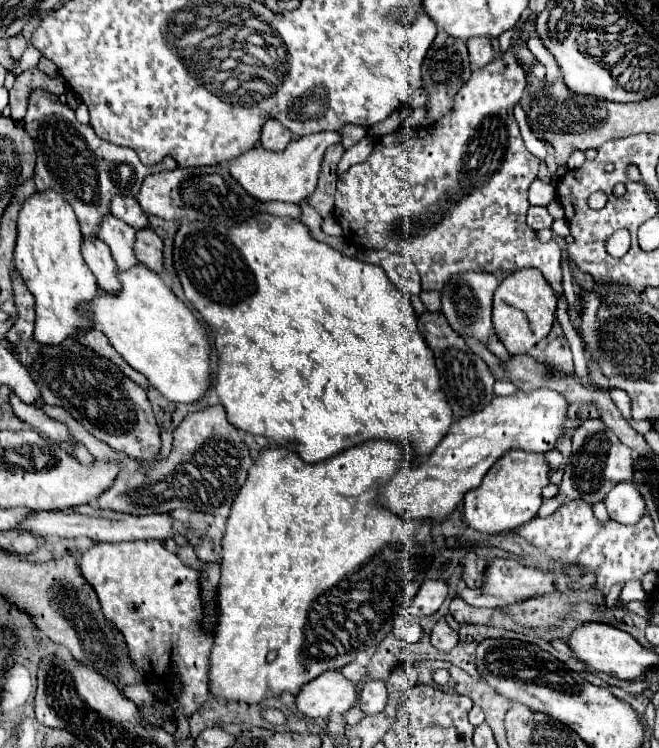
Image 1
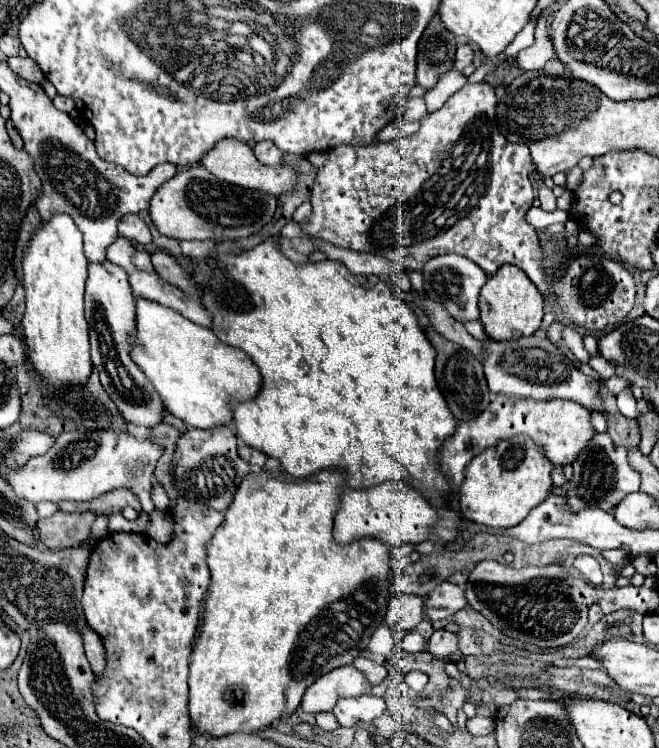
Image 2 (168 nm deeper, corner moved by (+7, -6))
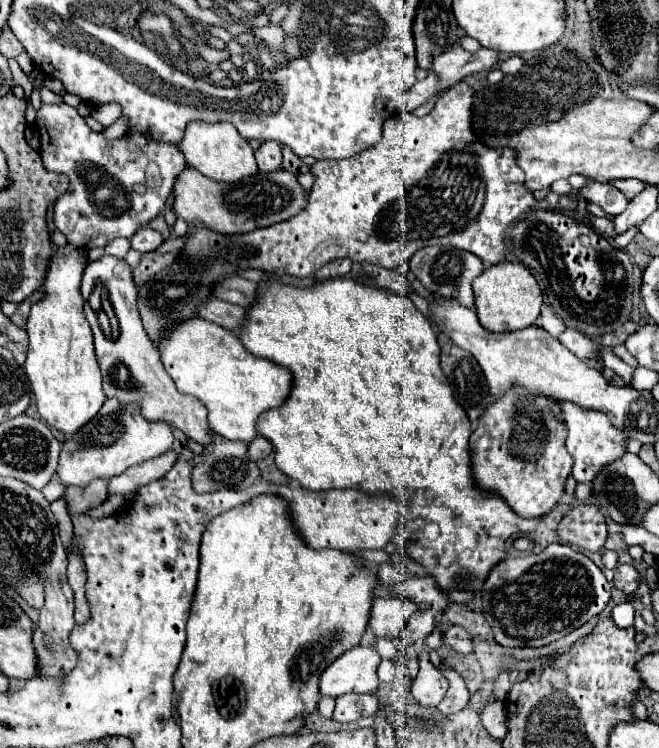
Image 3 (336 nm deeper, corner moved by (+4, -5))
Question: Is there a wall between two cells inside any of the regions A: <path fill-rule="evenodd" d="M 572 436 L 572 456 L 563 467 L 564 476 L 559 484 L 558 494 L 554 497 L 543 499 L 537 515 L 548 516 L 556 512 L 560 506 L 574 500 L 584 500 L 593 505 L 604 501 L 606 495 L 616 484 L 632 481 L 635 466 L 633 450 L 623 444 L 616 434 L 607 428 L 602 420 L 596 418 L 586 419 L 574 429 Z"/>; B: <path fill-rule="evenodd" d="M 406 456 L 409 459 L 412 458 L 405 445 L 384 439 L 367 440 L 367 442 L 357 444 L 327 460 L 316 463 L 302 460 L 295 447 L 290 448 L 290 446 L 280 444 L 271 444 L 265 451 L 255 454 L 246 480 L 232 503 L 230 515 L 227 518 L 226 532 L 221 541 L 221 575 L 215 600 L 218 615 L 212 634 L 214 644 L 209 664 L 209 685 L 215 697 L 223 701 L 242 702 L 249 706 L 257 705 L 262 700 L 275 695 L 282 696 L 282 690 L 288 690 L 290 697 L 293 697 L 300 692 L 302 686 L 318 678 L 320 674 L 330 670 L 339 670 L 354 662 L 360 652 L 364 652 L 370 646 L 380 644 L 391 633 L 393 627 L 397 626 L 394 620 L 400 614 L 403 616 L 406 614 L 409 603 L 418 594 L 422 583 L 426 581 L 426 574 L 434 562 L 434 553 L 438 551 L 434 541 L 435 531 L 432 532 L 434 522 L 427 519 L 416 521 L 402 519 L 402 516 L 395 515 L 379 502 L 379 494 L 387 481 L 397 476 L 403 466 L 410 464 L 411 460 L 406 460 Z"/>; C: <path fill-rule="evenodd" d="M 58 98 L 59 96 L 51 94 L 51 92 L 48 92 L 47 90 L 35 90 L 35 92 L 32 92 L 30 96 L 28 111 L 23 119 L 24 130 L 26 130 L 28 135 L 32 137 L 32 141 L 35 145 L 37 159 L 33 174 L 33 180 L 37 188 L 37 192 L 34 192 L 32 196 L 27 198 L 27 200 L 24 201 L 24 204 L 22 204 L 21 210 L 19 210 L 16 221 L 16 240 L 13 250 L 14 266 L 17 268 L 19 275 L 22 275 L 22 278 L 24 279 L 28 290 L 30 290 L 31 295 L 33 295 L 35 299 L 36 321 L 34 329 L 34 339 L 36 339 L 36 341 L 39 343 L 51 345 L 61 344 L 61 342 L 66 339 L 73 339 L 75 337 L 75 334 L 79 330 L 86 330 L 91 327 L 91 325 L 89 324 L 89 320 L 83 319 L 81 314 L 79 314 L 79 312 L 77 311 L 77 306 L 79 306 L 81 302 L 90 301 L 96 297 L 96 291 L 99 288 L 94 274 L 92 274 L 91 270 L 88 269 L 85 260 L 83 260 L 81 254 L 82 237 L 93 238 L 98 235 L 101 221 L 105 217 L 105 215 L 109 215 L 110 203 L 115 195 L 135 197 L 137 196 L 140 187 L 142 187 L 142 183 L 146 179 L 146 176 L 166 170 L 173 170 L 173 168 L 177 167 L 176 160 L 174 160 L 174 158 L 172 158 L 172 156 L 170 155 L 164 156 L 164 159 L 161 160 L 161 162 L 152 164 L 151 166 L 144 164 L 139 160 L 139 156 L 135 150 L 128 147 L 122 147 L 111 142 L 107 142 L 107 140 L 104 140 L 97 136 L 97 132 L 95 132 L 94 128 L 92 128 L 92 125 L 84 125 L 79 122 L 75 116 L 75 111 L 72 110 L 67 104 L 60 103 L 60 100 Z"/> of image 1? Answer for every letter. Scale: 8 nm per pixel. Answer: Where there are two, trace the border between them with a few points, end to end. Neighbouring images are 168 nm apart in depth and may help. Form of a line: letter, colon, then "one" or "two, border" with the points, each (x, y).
A: one
B: one
C: two, border (37, 191), (50, 188), (59, 192), (73, 210), (83, 236)

